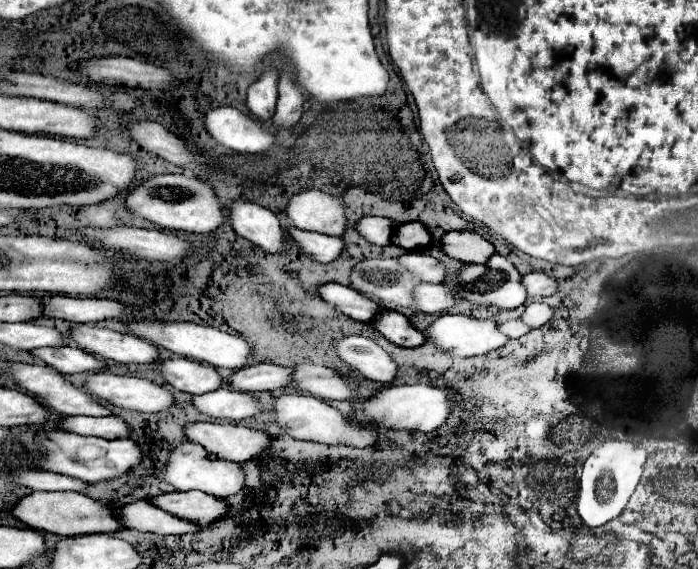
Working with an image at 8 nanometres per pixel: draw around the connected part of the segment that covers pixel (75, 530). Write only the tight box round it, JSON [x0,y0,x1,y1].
[13,491,119,535]

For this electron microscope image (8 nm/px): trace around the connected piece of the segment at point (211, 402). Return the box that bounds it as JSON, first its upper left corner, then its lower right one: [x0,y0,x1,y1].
[191,387,263,421]

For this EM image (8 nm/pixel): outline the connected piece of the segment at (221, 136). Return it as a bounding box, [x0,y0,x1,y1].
[203,107,273,153]

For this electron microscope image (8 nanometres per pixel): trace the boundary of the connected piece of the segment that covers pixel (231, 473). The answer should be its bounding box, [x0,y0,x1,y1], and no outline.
[157,441,243,497]

